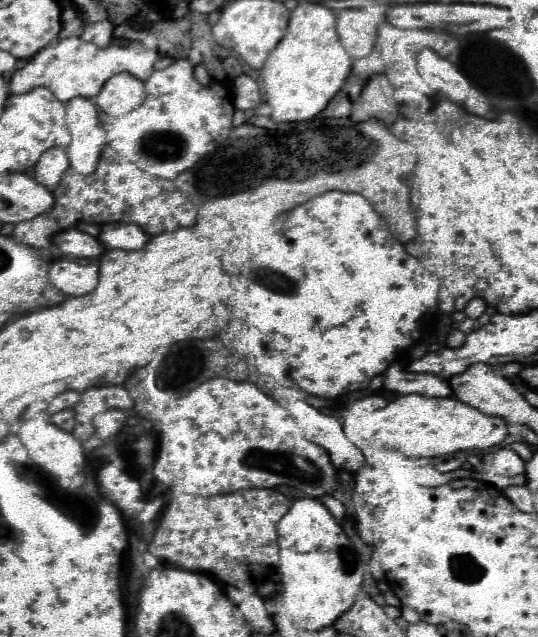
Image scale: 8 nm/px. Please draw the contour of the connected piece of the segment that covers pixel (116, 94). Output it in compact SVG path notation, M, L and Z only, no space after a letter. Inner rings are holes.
M117 74L107 80L105 88L91 98L97 108L109 116L123 116L139 108L145 100L145 84L129 74Z

